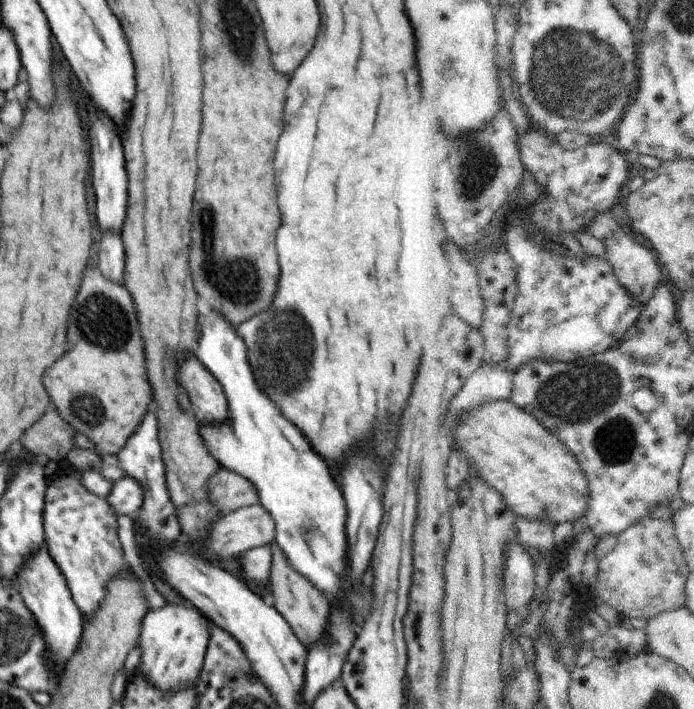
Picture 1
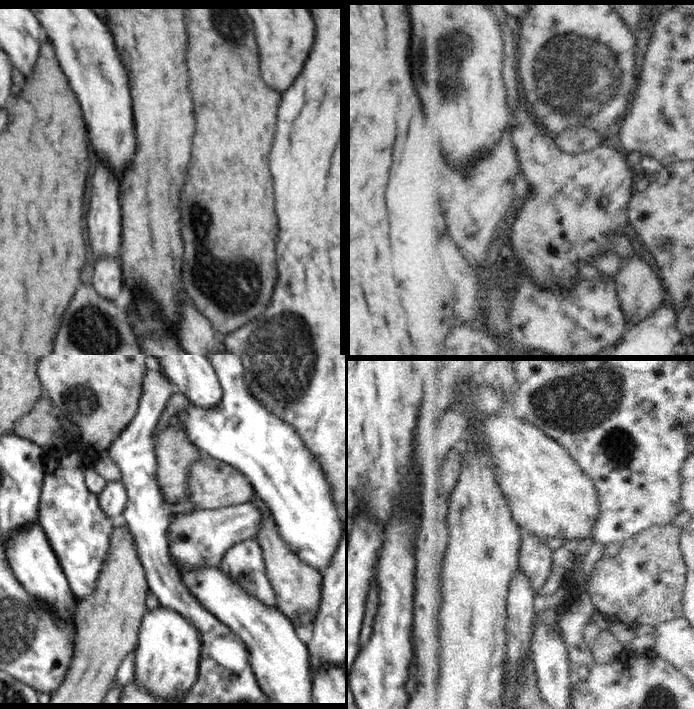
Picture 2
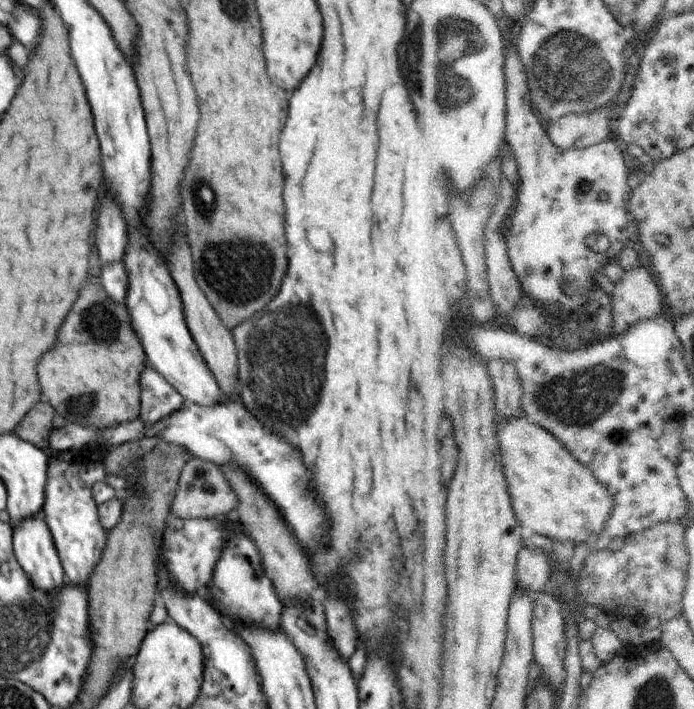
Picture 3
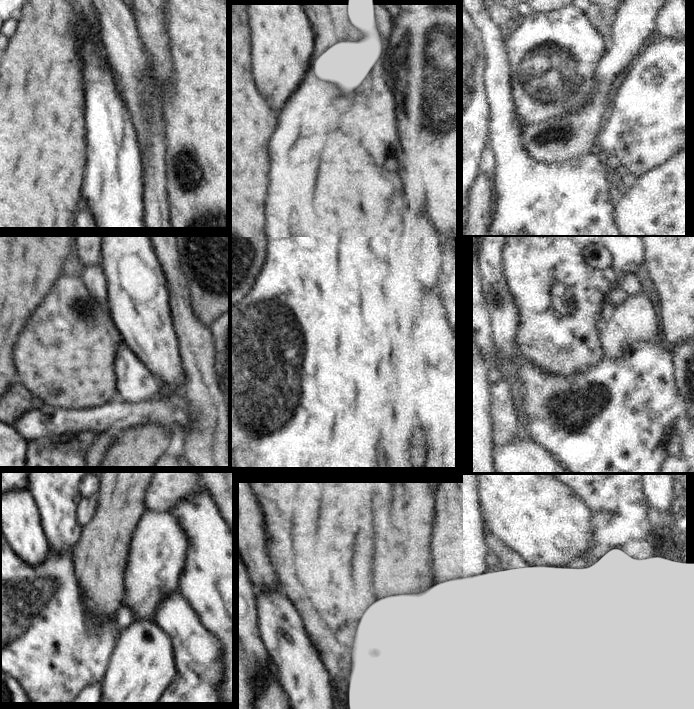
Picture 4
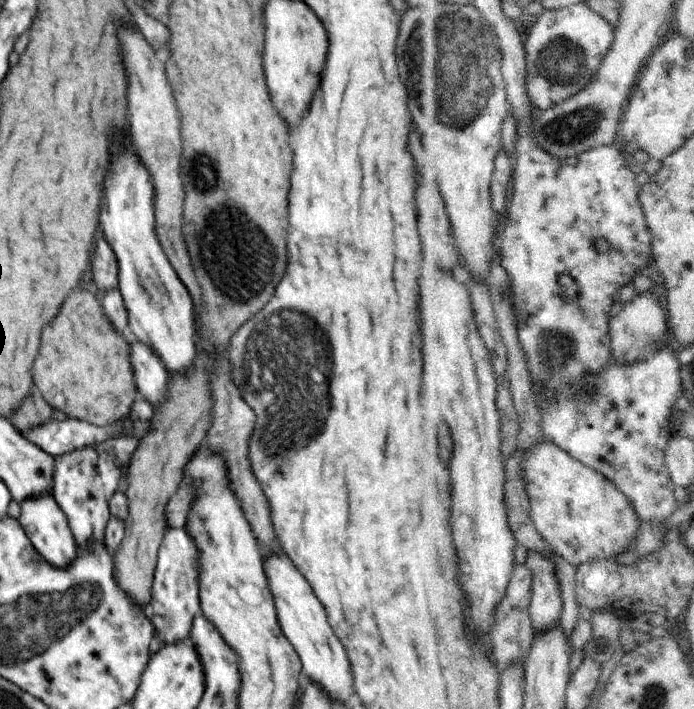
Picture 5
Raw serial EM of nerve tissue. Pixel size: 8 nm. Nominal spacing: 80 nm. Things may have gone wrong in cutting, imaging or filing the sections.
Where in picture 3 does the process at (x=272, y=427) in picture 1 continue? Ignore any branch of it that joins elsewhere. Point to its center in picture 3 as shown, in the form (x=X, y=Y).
(x=228, y=435)

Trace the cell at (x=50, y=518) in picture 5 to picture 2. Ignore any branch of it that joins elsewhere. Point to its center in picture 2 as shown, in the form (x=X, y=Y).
(x=29, y=554)

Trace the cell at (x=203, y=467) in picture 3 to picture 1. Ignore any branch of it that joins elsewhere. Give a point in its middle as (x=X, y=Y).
(x=229, y=491)

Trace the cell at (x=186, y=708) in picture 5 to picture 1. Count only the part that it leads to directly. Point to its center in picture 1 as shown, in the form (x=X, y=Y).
(x=174, y=641)

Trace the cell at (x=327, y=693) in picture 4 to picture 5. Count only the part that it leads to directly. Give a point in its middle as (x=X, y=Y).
(x=303, y=619)

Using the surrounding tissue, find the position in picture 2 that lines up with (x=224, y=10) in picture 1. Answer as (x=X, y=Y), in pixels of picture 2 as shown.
(x=217, y=19)

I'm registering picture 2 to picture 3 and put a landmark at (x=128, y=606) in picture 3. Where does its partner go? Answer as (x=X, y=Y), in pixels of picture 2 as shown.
(x=125, y=600)

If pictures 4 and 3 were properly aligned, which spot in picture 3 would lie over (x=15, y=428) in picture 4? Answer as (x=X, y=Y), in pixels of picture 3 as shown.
(x=39, y=444)

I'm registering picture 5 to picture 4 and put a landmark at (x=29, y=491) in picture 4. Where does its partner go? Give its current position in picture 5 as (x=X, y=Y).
(x=50, y=507)

